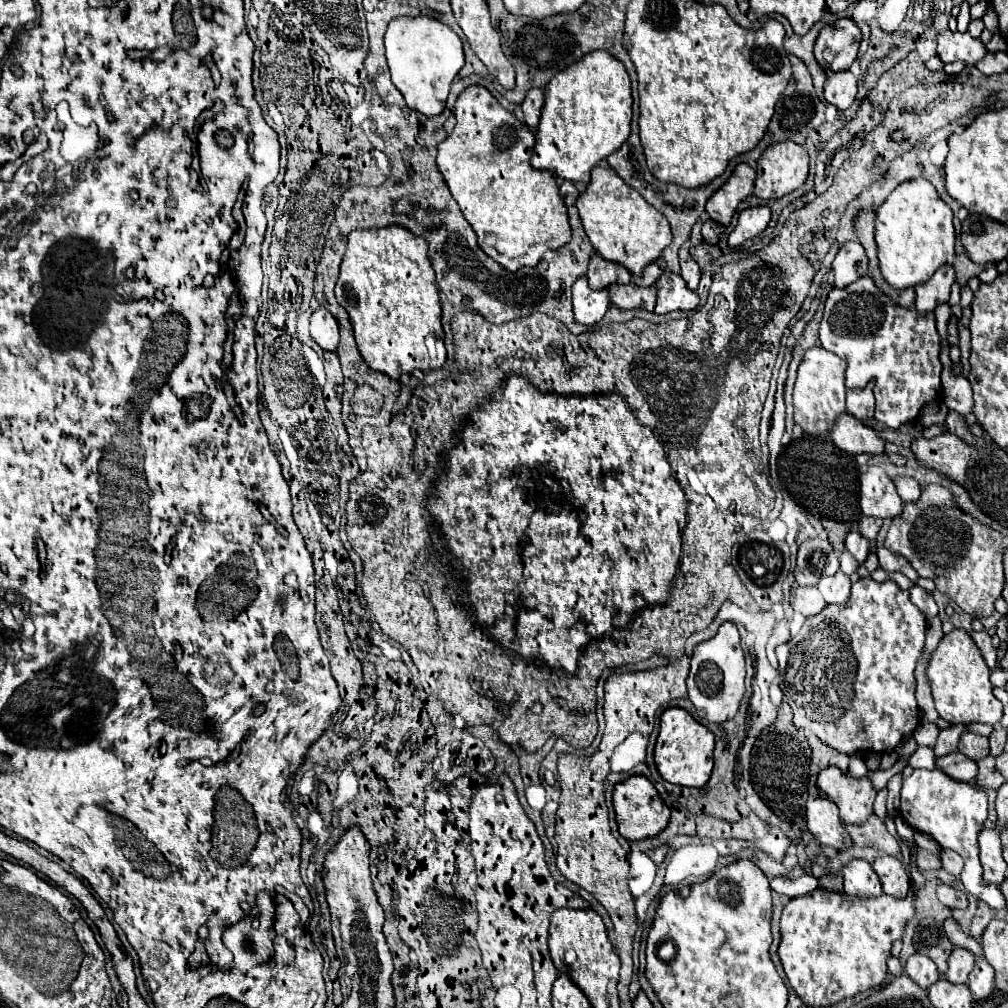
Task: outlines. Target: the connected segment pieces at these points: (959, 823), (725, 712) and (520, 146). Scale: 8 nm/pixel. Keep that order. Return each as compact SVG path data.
M935 768L935 770L915 770L909 778L903 780L899 812L901 812L905 822L909 822L915 830L919 830L923 834L929 834L941 848L949 848L949 850L955 850L957 854L961 854L961 858L965 860L961 882L963 882L963 886L965 886L965 890L969 894L973 894L977 900L987 902L995 910L1005 910L1005 896L1001 894L1001 890L995 884L987 884L983 880L983 868L981 868L981 862L979 862L979 842L977 842L977 836L983 830L983 822L987 820L987 794L985 794L985 790L981 790L975 784L953 780L951 776L947 776L939 768Z
M723 622L719 632L705 642L699 642L691 656L691 672L687 678L689 700L697 712L709 722L727 722L739 710L739 702L745 694L745 656L739 646L739 632L733 622Z
M477 84L463 90L457 98L455 118L457 124L453 132L439 144L437 168L443 174L463 216L473 226L483 252L501 266L507 266L507 270L515 272L523 266L535 266L549 248L561 248L567 244L571 238L571 228L557 180L549 170L535 170L529 164L531 150L535 146L535 134L529 130L529 126L505 110L485 86Z

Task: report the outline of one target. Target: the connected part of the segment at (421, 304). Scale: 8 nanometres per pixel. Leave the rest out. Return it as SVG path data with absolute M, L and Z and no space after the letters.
M385 226L379 230L353 230L347 240L347 252L341 262L341 274L335 286L337 302L347 310L355 332L357 348L369 368L383 372L393 380L415 370L441 370L447 362L445 334L441 326L441 302L435 284L435 272L427 258L427 242L403 226Z

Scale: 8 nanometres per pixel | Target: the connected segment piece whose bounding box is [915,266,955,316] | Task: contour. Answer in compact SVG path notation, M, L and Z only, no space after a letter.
M941 266L941 270L937 270L937 274L933 276L933 282L929 282L929 286L917 286L917 300L915 300L915 308L921 316L933 312L939 304L949 302L949 292L951 286L955 282L955 270L951 266Z

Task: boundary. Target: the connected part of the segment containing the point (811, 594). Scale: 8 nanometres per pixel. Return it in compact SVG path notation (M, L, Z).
M793 586L789 600L791 600L793 610L801 612L803 616L815 616L815 614L821 612L821 608L827 606L827 602L823 600L823 596L821 596L821 592L817 588Z

